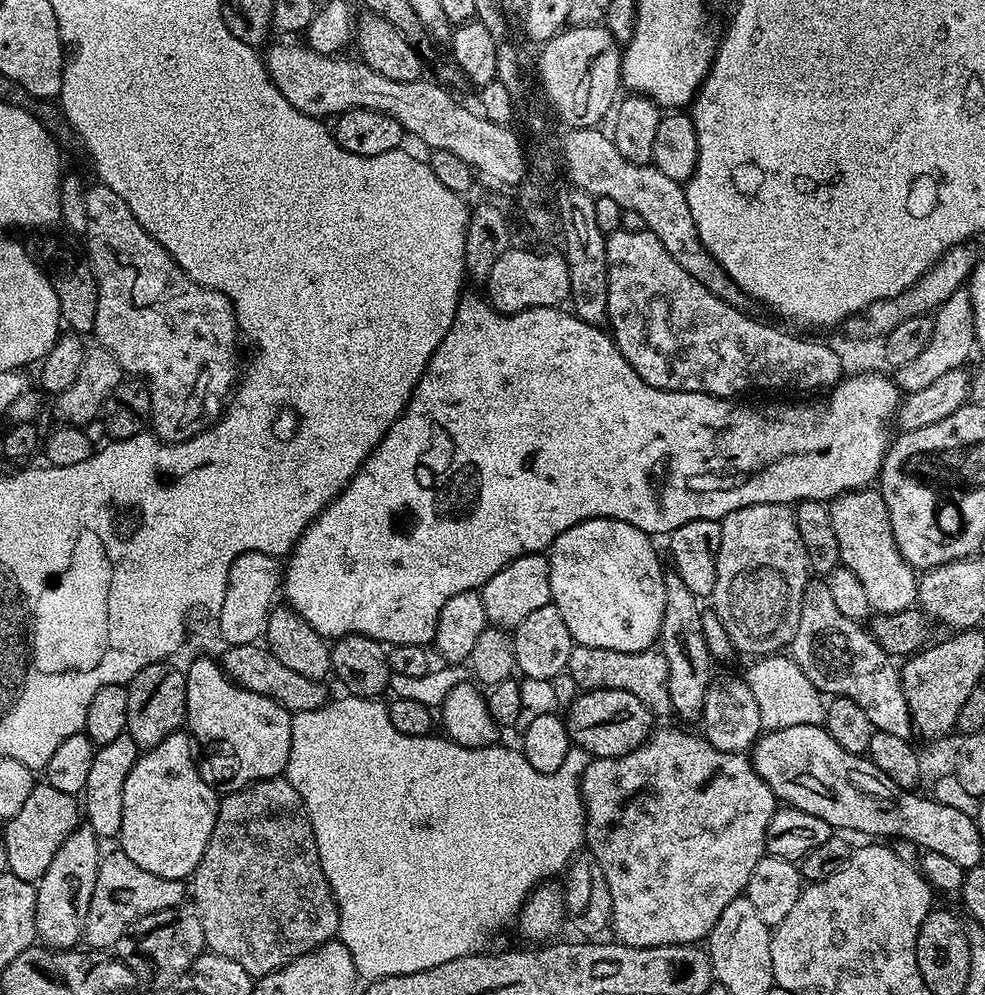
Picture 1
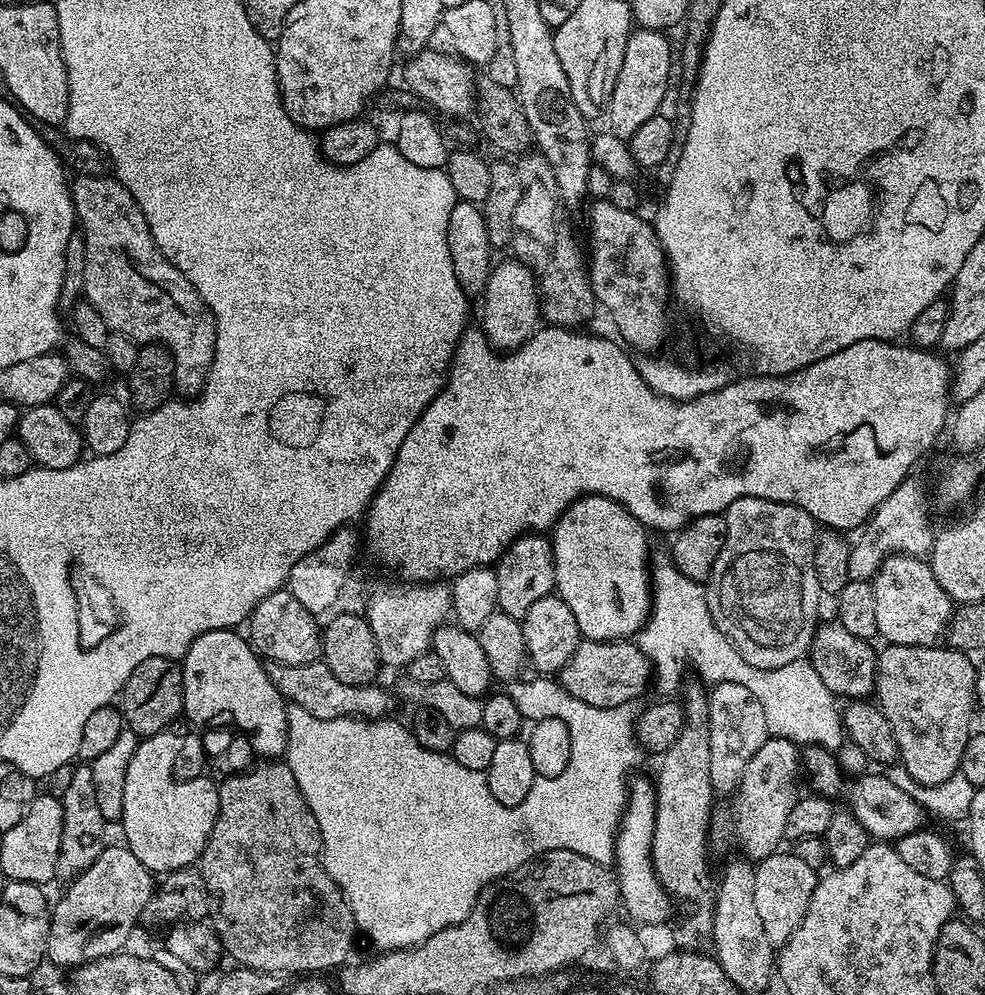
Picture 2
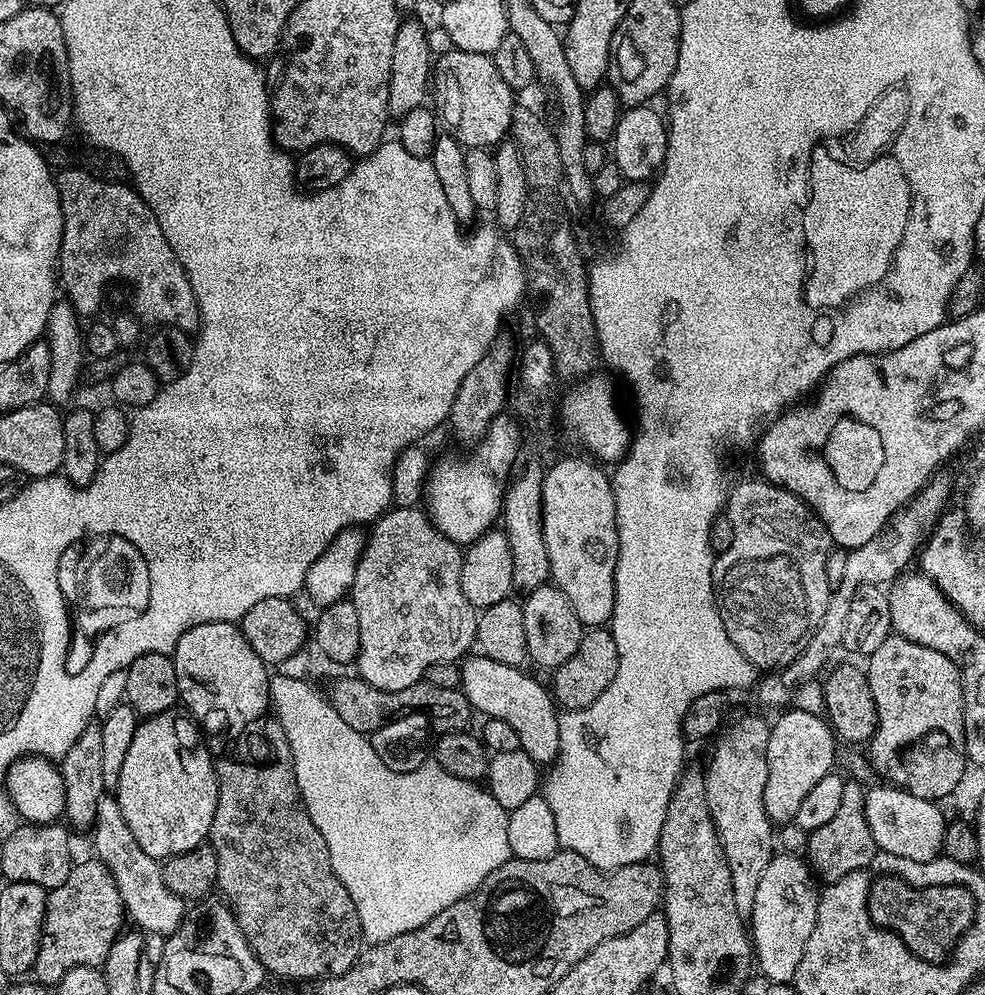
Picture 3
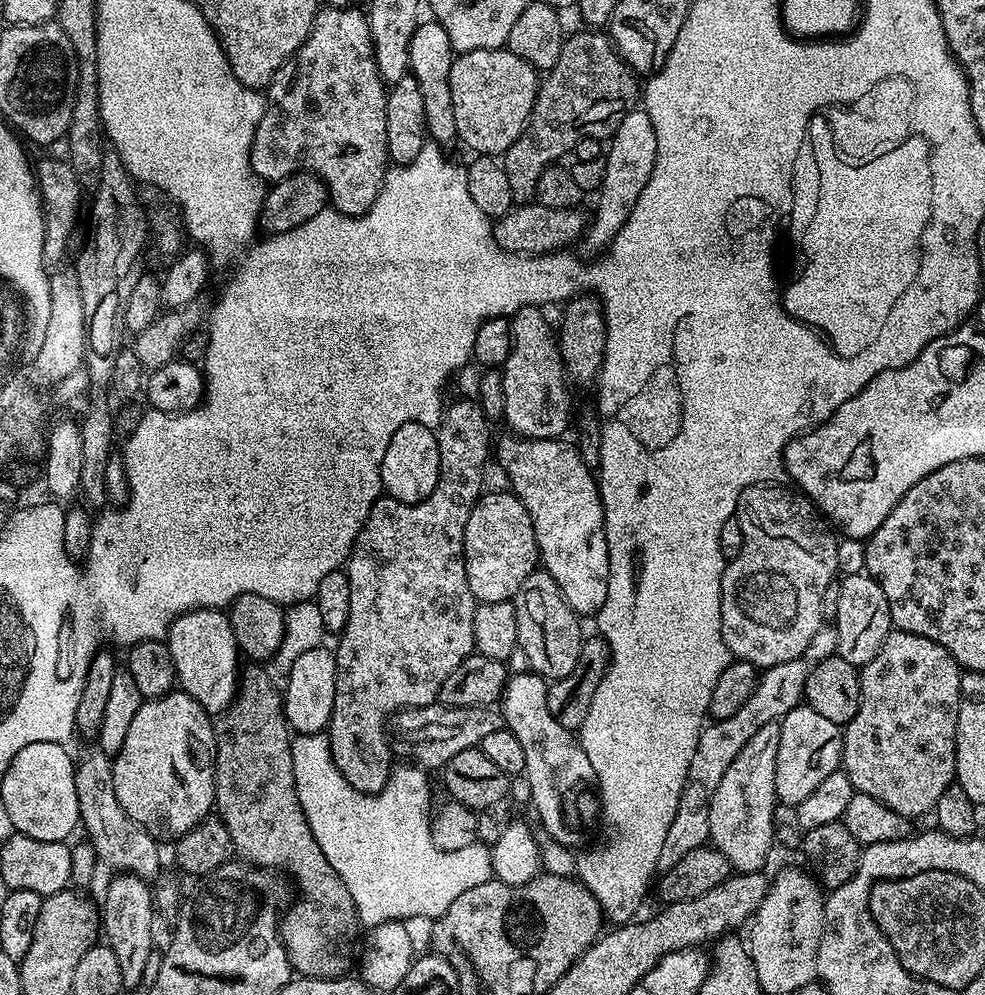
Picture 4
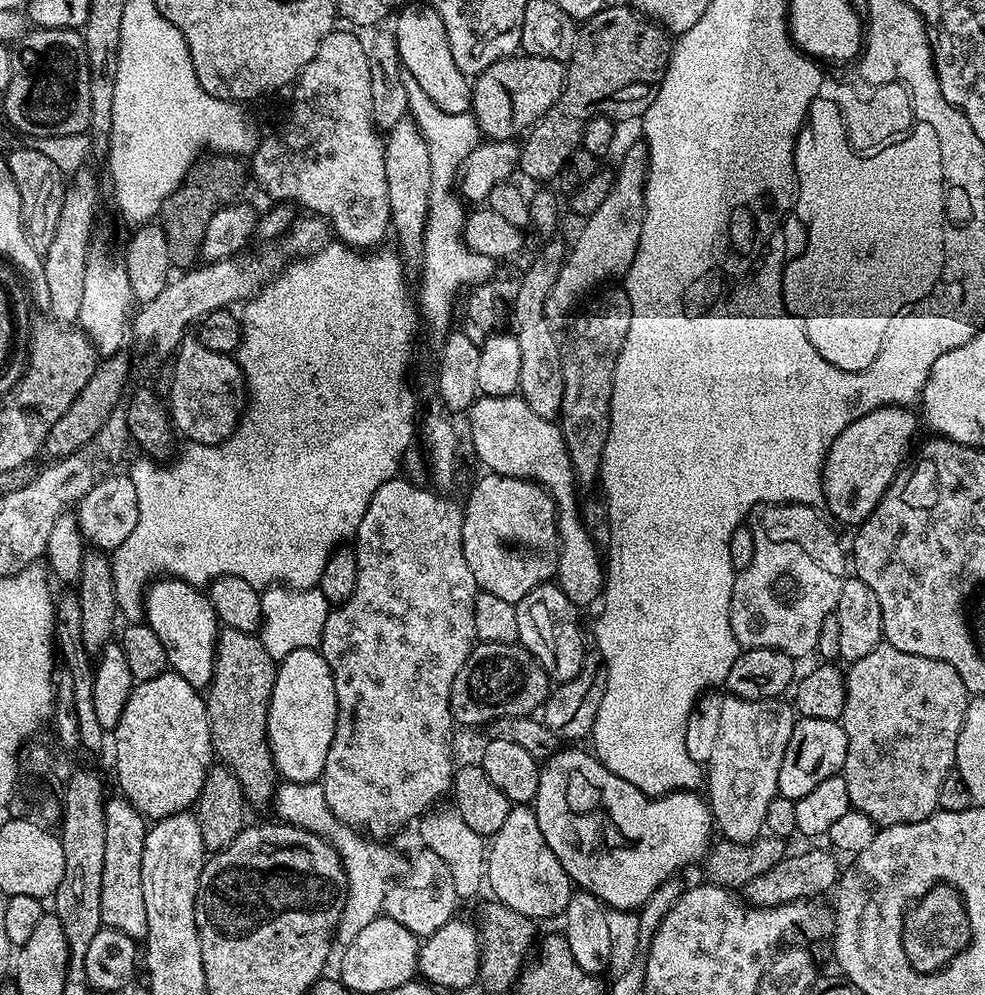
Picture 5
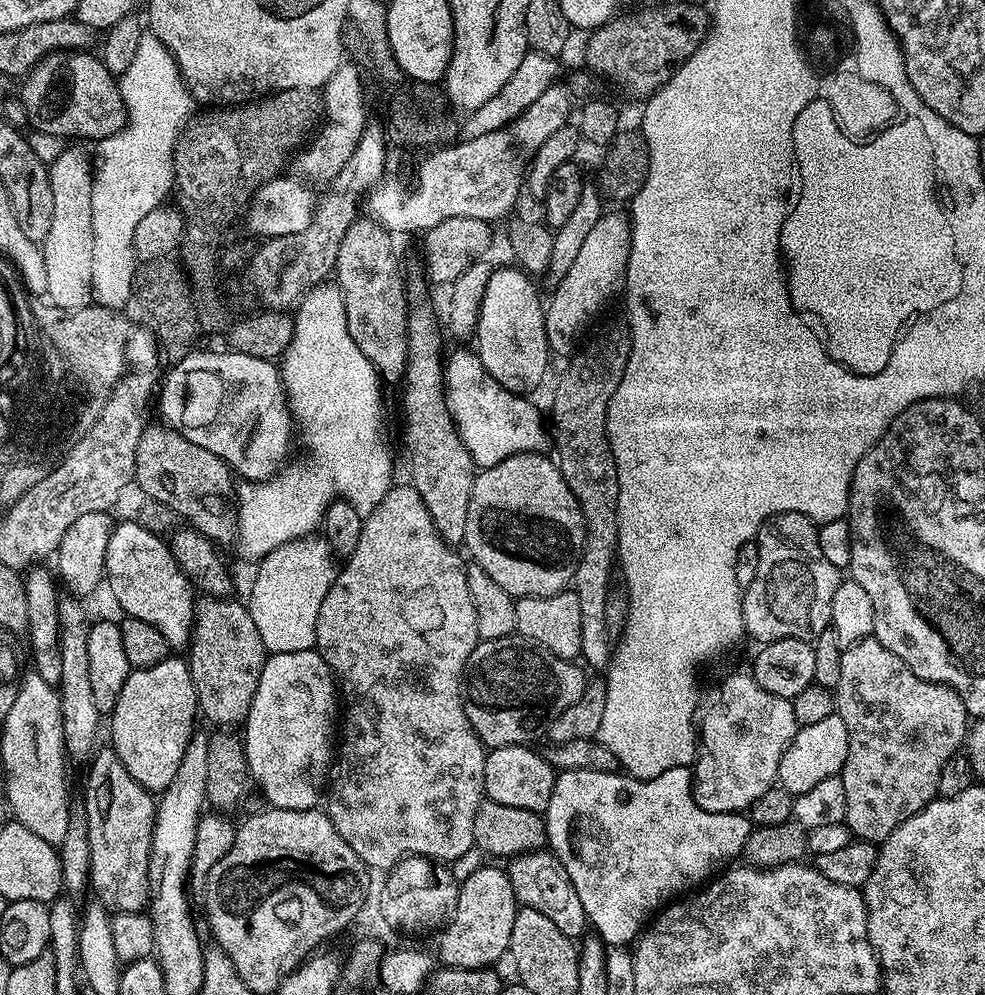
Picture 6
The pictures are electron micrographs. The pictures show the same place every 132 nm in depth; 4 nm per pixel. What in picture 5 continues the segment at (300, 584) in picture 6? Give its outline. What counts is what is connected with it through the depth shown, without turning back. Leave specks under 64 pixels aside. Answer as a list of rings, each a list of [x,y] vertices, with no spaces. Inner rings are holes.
[[[269,586],[261,591],[260,601],[264,620],[260,623],[258,635],[272,660],[282,661],[286,654],[294,654],[294,650],[319,649],[322,630],[330,611],[328,599],[321,594],[319,587],[298,589]]]

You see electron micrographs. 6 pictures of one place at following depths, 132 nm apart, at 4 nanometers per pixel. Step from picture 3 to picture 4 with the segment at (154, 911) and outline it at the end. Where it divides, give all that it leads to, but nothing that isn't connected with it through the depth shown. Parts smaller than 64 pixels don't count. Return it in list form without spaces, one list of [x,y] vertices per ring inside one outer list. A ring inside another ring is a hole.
[[[93,750],[86,758],[79,759],[75,767],[75,784],[78,794],[79,814],[83,831],[86,830],[88,842],[96,852],[97,859],[114,869],[129,875],[142,877],[147,880],[153,878],[160,870],[160,850],[156,838],[151,836],[144,827],[138,826],[136,822],[122,809],[114,791],[112,760],[99,750]]]

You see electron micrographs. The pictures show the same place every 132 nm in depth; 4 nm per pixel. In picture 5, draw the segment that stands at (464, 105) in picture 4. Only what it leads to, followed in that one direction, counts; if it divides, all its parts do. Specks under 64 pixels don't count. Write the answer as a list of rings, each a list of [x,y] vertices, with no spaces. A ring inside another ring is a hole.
[[[529,55],[508,57],[475,77],[471,112],[487,139],[513,141],[540,120],[561,96],[566,83],[567,69],[561,60]]]

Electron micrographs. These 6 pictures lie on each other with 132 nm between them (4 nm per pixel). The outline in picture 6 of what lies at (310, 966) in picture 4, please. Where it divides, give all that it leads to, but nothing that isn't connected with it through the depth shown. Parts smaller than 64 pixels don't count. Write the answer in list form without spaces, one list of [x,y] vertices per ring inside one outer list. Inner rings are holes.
[[[201,595],[196,600],[196,613],[192,619],[192,639],[186,645],[186,659],[188,661],[188,669],[190,670],[190,678],[194,682],[194,690],[196,691],[196,706],[201,717],[204,716],[210,723],[216,724],[212,726],[240,726],[248,718],[250,710],[250,702],[254,702],[254,690],[258,690],[258,678],[262,674],[262,666],[266,659],[264,643],[262,642],[262,634],[258,634],[258,630],[254,626],[254,618],[248,613],[247,603],[236,601],[236,598],[225,598],[222,596],[206,596]]]

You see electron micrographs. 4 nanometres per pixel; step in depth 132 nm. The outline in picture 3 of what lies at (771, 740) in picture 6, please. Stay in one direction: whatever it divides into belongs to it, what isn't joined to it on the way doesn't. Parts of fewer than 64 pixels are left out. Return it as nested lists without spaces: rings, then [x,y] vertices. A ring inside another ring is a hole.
[[[744,716],[730,724],[715,741],[716,749],[712,752],[712,761],[706,767],[704,781],[708,809],[724,847],[730,878],[734,882],[734,902],[741,916],[748,918],[752,915],[754,894],[758,894],[758,881],[766,871],[766,866],[770,866],[774,855],[774,825],[768,819],[764,805],[770,724],[760,716]]]

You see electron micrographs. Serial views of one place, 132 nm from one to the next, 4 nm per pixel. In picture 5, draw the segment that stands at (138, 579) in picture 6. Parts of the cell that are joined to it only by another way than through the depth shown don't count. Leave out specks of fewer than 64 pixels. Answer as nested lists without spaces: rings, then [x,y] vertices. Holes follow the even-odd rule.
[[[175,578],[153,579],[146,588],[143,619],[162,641],[162,647],[166,649],[169,669],[178,673],[182,678],[186,678],[186,682],[190,682],[190,686],[194,686],[197,690],[207,689],[214,674],[218,635],[218,621],[214,614],[214,606],[210,606],[207,595],[197,585],[187,584],[184,580]]]

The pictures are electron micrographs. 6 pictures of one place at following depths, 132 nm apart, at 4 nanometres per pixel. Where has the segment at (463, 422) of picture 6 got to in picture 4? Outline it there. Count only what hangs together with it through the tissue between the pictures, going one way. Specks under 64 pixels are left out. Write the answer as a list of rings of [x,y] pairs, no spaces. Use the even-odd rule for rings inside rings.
[[[507,434],[495,441],[494,456],[500,459],[500,464],[504,468],[508,468],[508,480],[511,491],[516,493],[516,497],[526,506],[526,510],[530,514],[530,522],[534,526],[534,534],[536,535],[536,545],[540,551],[539,563],[542,565],[543,571],[550,574],[550,578],[554,578],[554,582],[558,582],[558,590],[562,590],[562,594],[566,598],[566,602],[576,611],[576,615],[581,618],[587,616],[595,617],[599,613],[602,602],[606,602],[606,594],[608,593],[608,579],[610,578],[610,558],[608,557],[608,547],[606,546],[606,530],[604,529],[604,507],[600,501],[600,486],[597,477],[594,475],[593,469],[586,466],[586,462],[580,457],[579,447],[575,443],[567,444],[567,439],[553,438],[551,440],[526,440],[515,434]]]

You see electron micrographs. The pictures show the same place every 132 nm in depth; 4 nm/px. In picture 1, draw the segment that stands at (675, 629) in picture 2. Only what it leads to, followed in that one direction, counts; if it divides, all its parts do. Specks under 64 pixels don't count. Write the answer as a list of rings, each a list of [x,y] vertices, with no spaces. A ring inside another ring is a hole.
[[[773,654],[757,659],[753,664],[756,665],[746,673],[746,679],[750,690],[754,690],[754,702],[758,702],[761,729],[782,730],[786,726],[823,725],[825,723],[825,697],[816,689],[814,682],[810,682],[810,678],[806,678],[806,674],[802,674],[802,670],[791,655]]]

